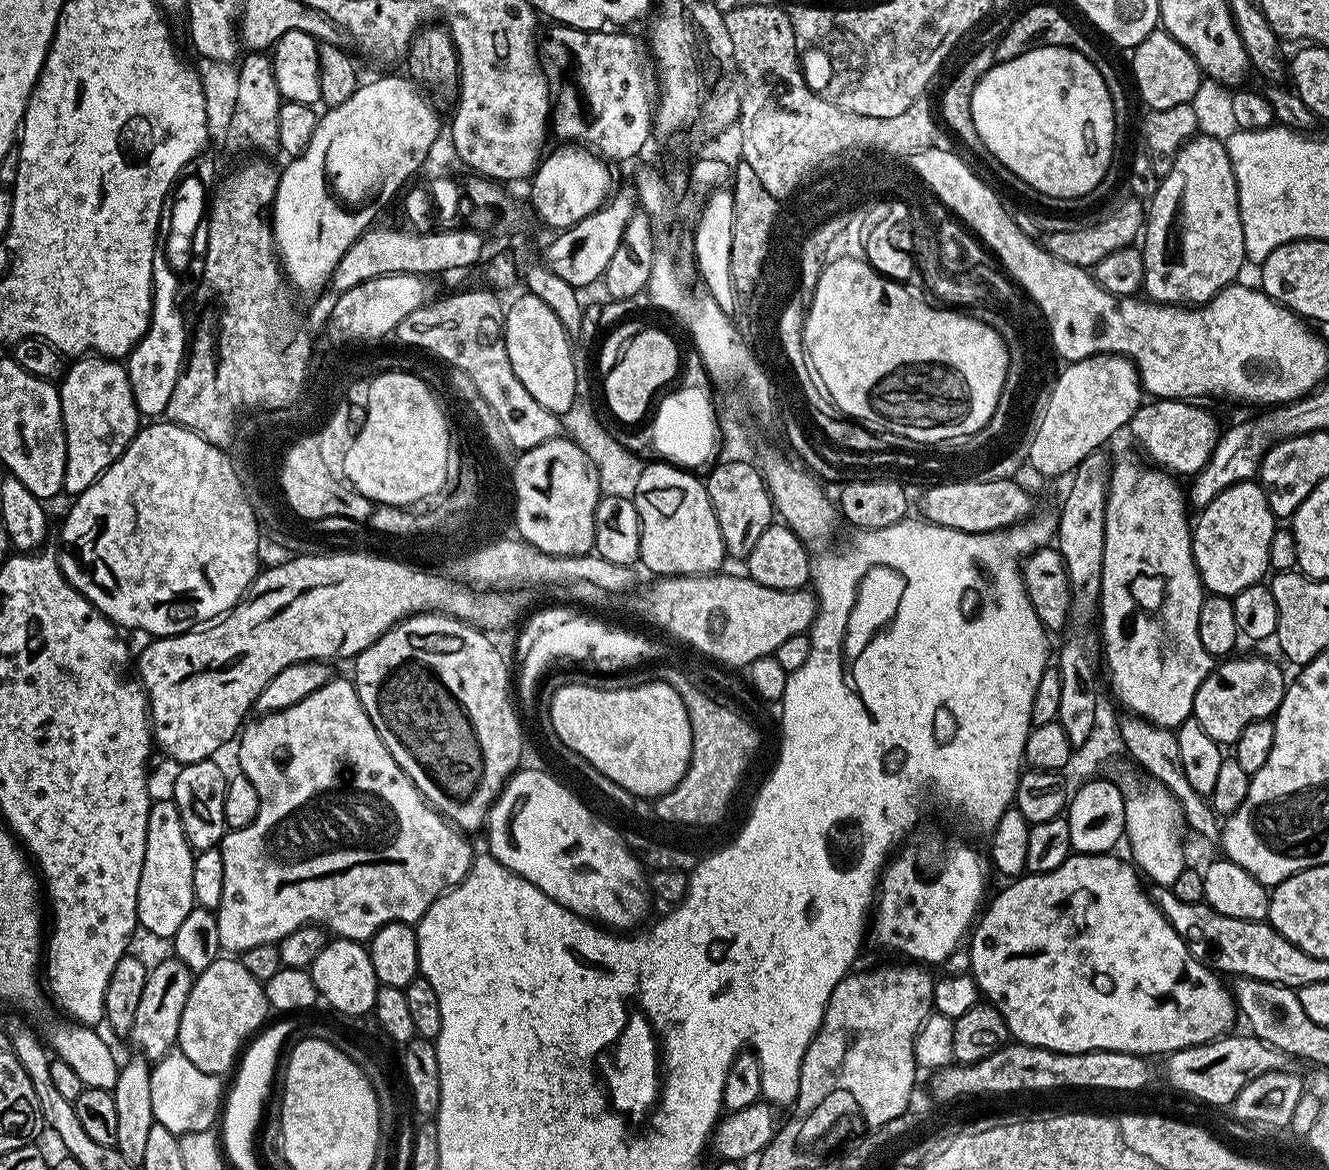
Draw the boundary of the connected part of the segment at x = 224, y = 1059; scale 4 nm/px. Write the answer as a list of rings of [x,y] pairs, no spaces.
[[[218,958],[193,979],[190,998],[186,998],[186,1010],[182,1010],[182,1022],[178,1022],[178,1050],[206,1074],[223,1077],[224,1072],[233,1071],[246,1041],[255,1037],[265,1027],[264,1019],[267,1016],[270,1016],[270,1009],[263,983],[254,978],[254,974],[248,973],[239,959]]]

